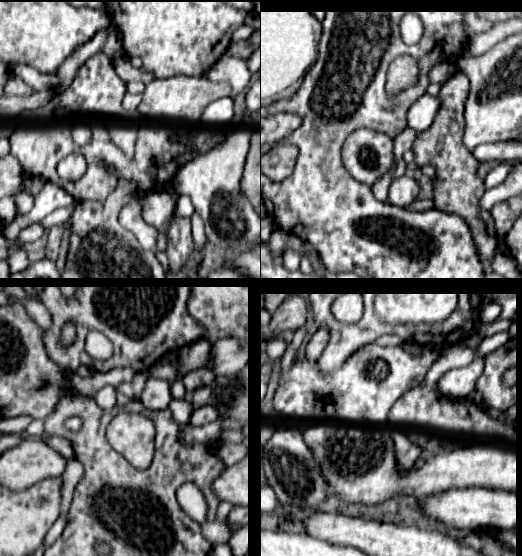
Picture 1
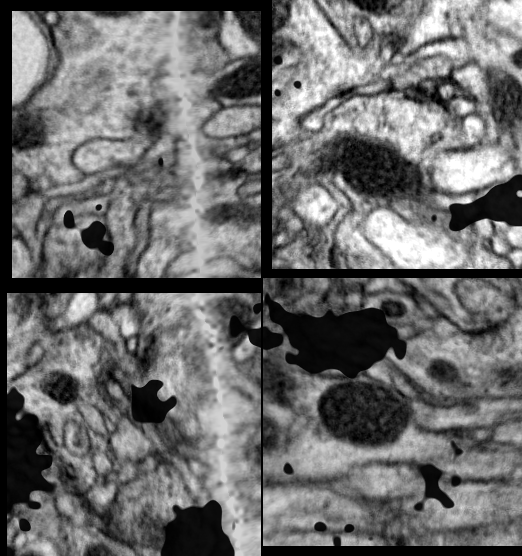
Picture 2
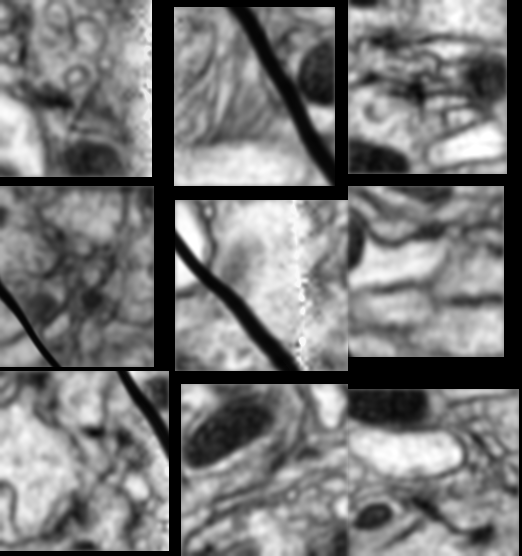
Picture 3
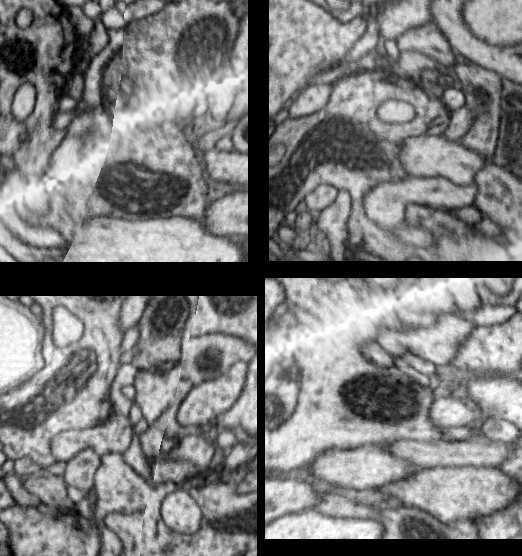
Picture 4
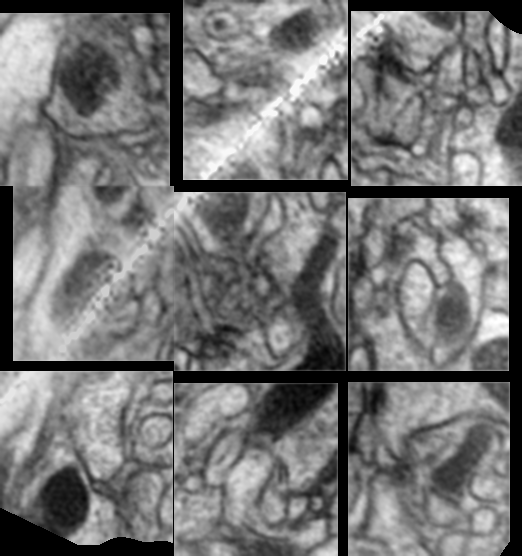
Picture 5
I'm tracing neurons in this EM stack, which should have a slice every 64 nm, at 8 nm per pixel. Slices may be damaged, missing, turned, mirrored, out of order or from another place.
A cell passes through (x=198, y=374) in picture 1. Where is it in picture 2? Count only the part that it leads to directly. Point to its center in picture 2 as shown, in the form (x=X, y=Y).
(x=474, y=79)

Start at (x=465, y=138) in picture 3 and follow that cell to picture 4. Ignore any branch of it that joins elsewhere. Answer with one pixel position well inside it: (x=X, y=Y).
(x=432, y=156)

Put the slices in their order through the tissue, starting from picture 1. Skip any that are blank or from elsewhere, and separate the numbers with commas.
1, 3, 2, 5, 4

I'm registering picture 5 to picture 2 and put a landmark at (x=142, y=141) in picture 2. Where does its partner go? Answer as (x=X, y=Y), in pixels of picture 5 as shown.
(x=449, y=213)

